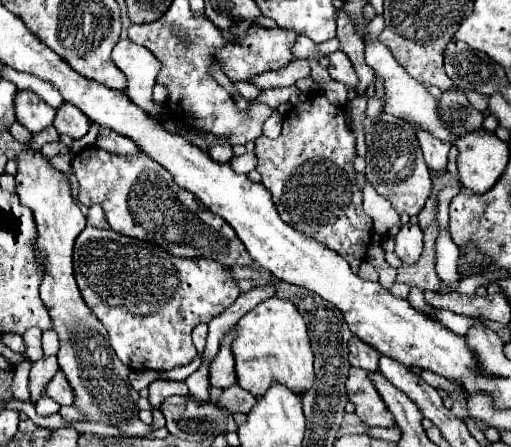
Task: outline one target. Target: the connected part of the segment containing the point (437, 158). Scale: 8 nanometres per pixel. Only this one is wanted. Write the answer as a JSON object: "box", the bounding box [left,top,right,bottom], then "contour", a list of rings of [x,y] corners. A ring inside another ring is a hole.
{"box":[413,125,449,175],"contour":[[[413,125],[417,131],[417,139],[421,145],[421,151],[425,155],[425,163],[427,167],[435,173],[441,175],[447,171],[447,153],[449,153],[449,143],[443,143],[439,139],[435,139],[431,133],[419,129],[417,125]]]}

